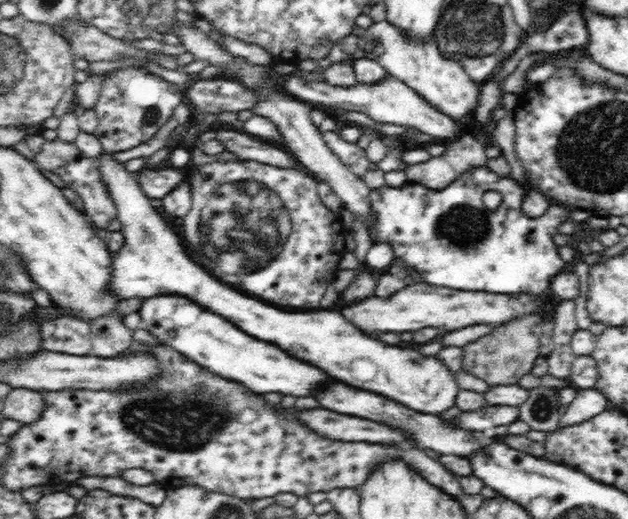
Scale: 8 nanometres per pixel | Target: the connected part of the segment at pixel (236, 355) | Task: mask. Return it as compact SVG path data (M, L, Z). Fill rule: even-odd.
M158 294L143 298L137 311L143 323L143 329L149 331L160 342L172 346L197 365L204 366L211 373L222 377L234 377L234 381L242 381L246 387L256 393L284 393L294 397L316 395L332 377L322 369L308 365L296 357L290 357L286 350L278 349L274 343L260 341L252 334L238 329L238 325L222 314L212 312L192 301L189 297L176 294Z

